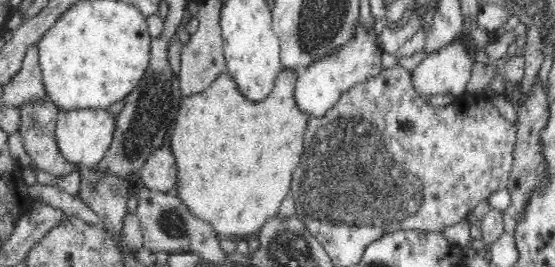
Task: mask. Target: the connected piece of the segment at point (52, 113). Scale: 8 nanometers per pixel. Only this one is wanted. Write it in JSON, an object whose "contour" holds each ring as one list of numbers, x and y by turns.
{"contour":[[49,97,38,100,35,107,21,110,20,129,22,143,32,163,54,177,71,173,72,165,60,153,56,138,55,125,58,109]]}

